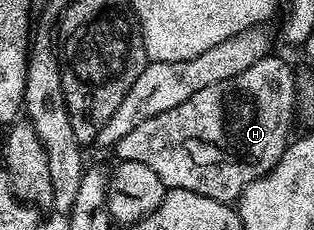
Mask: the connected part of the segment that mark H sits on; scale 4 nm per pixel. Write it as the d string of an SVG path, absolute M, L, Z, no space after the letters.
M269 56L258 60L258 64L250 64L246 72L238 72L238 76L222 84L210 84L210 88L194 92L186 104L170 108L170 112L162 112L162 116L142 120L134 132L126 132L126 136L116 142L114 153L121 162L137 162L146 164L146 168L154 168L165 187L198 192L232 204L250 183L266 176L278 164L293 133L292 113L295 115L297 110L298 77L286 59Z

